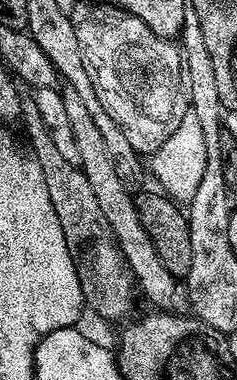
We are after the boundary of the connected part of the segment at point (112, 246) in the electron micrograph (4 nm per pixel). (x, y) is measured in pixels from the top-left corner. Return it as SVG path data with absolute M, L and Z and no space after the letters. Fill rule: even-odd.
M32 99L22 102L20 125L26 128L26 137L30 140L29 152L34 162L44 175L44 184L48 186L48 196L52 199L52 207L56 207L56 219L60 219L60 231L64 231L64 243L72 255L72 263L78 272L82 300L94 313L99 313L106 321L118 321L134 305L136 286L134 276L127 268L114 236L110 234L108 223L104 219L104 211L100 211L92 186L81 167L68 163L64 159L56 143L52 143L52 135L44 127L40 119L40 111L36 111L36 103Z

